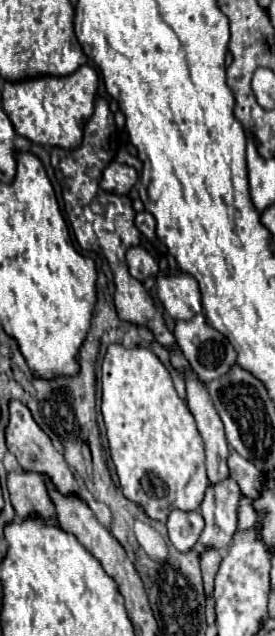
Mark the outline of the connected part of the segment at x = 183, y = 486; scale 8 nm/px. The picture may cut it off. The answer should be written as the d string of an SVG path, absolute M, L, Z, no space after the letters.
M111 345L103 359L103 405L101 413L107 427L109 451L111 459L117 467L119 483L123 495L141 505L151 519L161 523L167 521L169 513L179 511L195 511L203 501L203 493L209 485L205 471L205 453L203 439L199 437L195 419L191 417L185 403L177 397L171 373L159 361L159 357L145 349L125 349L123 345Z

